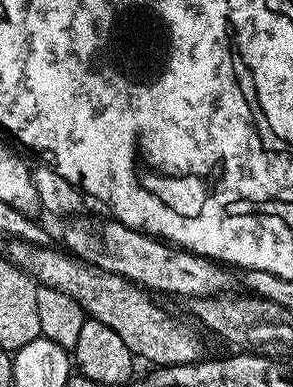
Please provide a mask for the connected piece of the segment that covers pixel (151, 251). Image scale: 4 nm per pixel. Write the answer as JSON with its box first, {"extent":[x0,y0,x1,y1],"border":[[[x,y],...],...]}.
{"extent":[62,217,232,301],"border":[[[83,217],[72,218],[71,228],[63,235],[62,246],[74,258],[111,271],[115,275],[123,275],[148,292],[164,291],[167,295],[181,295],[187,301],[232,290],[232,272],[214,260],[192,255],[190,251],[174,245],[168,246],[163,240],[129,229],[118,221],[110,221],[111,223],[104,225],[103,231],[98,231],[93,224],[86,223],[85,220]]]}

